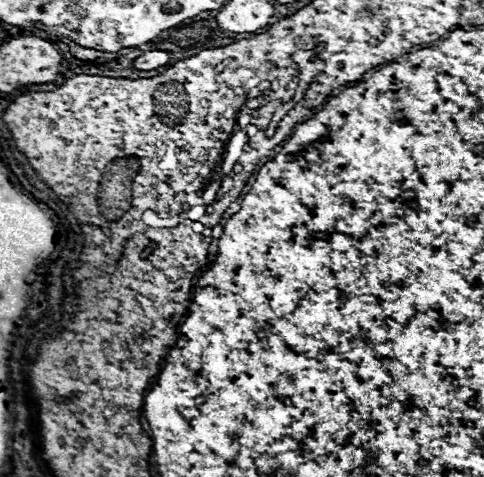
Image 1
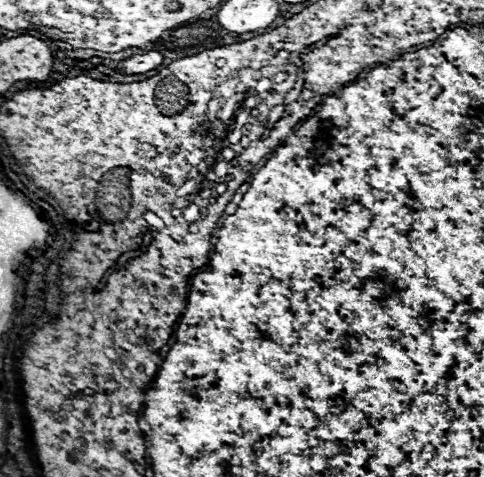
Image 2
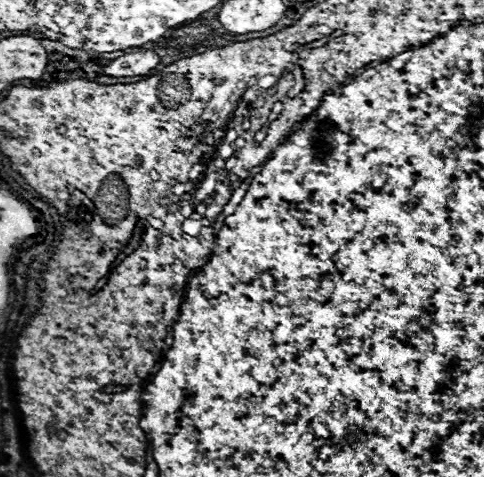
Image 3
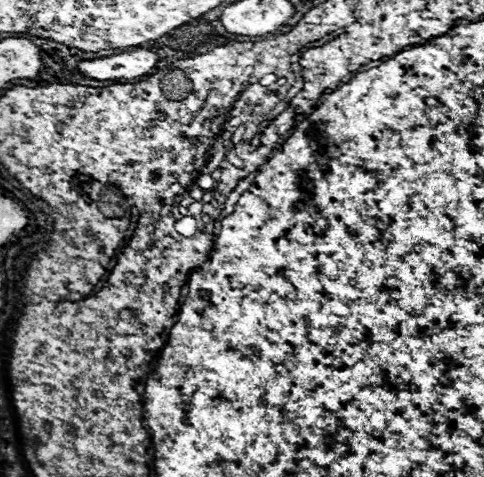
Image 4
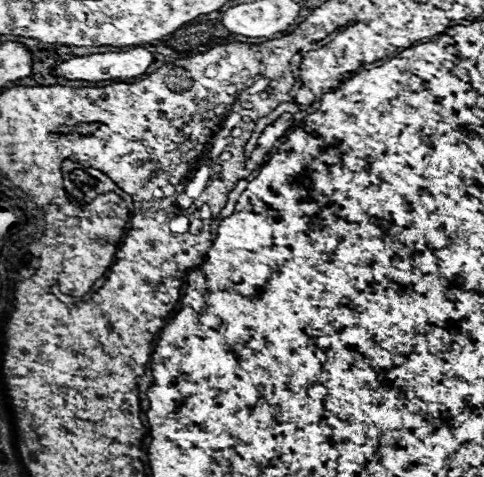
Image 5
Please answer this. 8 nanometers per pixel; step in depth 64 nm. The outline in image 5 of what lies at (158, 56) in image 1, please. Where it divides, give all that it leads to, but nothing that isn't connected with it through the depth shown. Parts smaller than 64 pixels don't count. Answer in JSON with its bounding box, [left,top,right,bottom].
[56,48,154,80]

